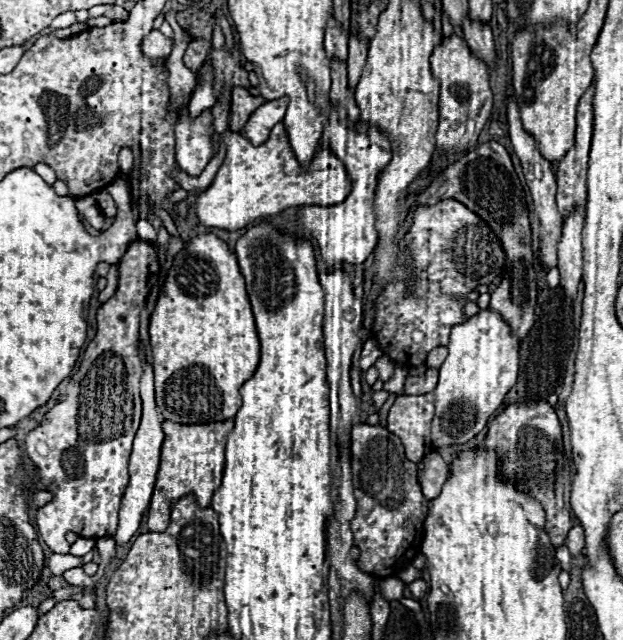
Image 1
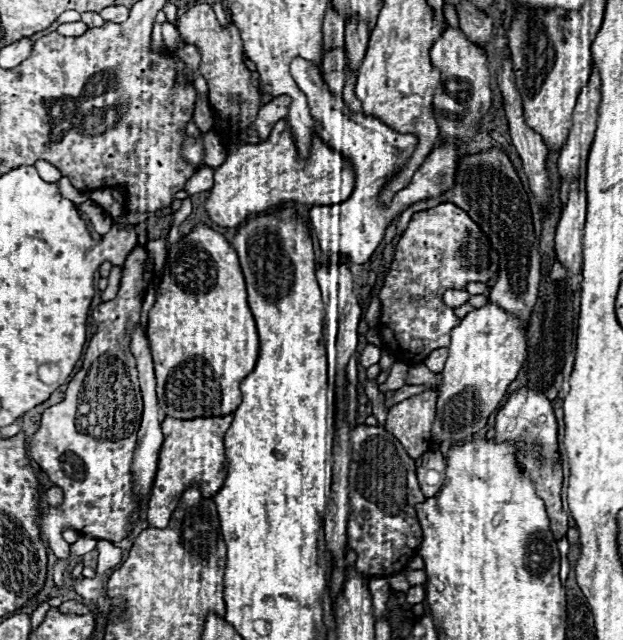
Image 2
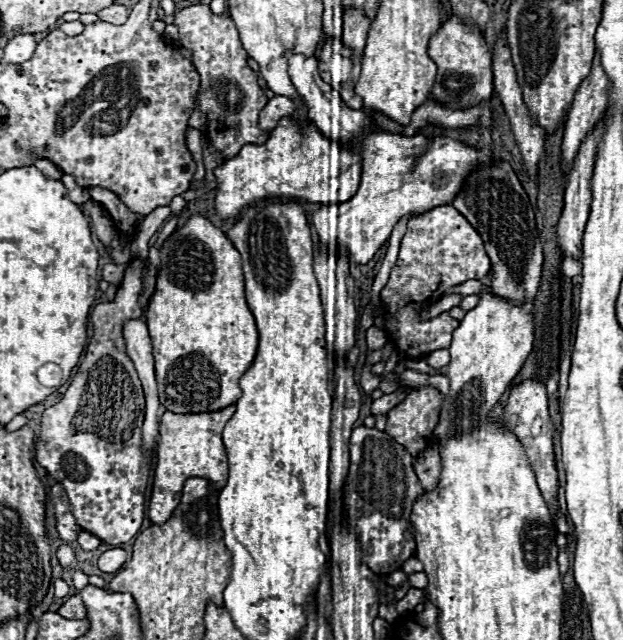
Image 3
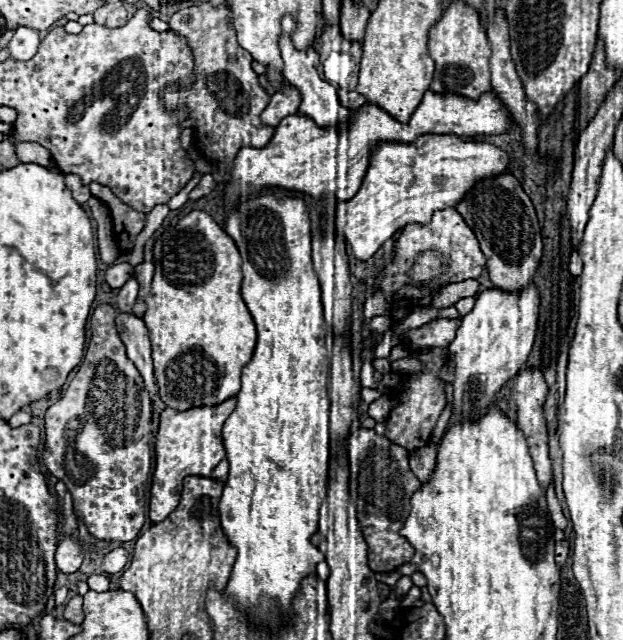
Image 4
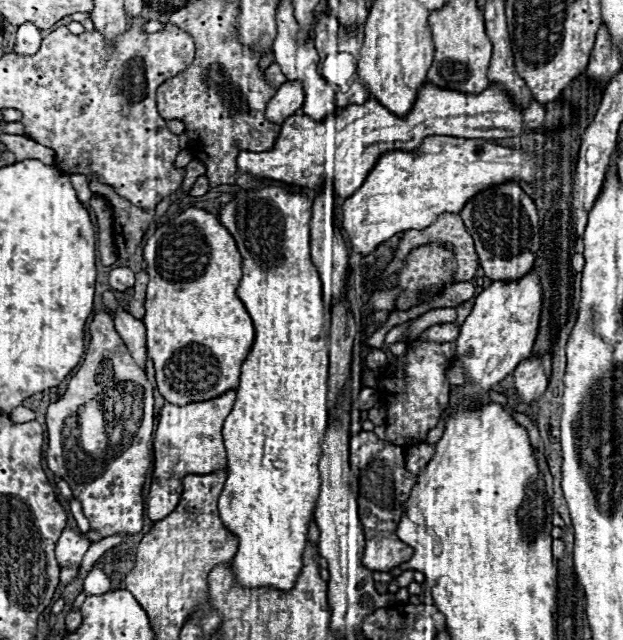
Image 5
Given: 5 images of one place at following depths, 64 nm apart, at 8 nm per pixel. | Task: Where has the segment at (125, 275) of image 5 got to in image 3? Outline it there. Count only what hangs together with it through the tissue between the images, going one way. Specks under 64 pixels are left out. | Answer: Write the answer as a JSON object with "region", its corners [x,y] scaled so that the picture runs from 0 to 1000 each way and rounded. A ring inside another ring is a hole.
{"region":[[[167,413],[164,416],[164,434],[167,438],[173,438],[173,441],[196,441],[196,431],[199,431],[199,425],[196,425],[196,416],[186,416],[186,413]]]}

